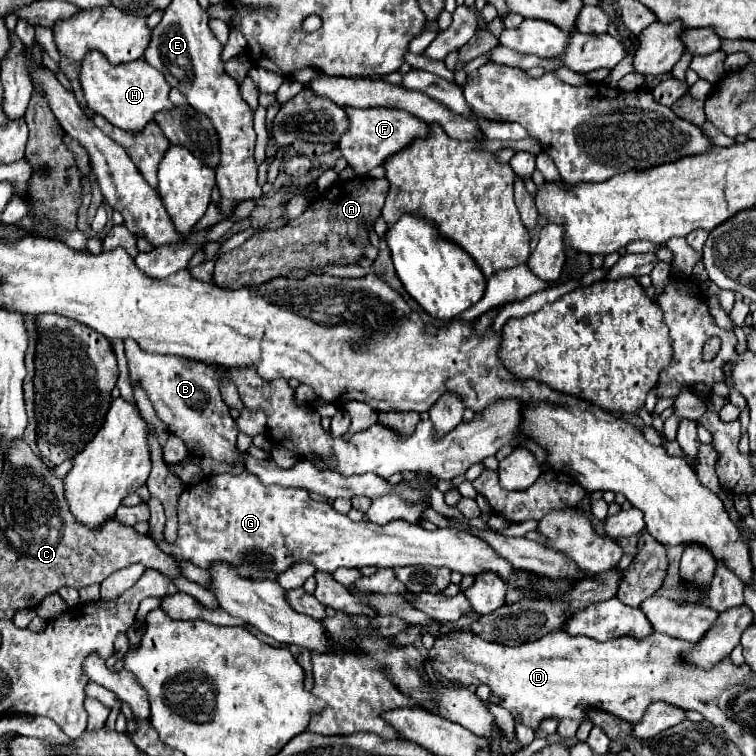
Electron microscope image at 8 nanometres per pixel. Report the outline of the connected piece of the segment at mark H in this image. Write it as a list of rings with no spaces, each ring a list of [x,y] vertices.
[[[90,51],[80,69],[80,83],[84,89],[84,97],[88,107],[94,113],[100,113],[112,125],[124,131],[144,131],[144,127],[154,121],[154,115],[160,111],[174,109],[170,101],[170,85],[166,83],[164,75],[152,69],[146,59],[136,59],[124,65],[112,65],[108,59],[96,51]]]

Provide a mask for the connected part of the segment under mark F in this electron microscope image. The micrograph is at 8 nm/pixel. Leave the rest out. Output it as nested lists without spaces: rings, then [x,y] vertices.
[[[348,107],[344,111],[350,119],[350,131],[346,131],[342,135],[342,141],[338,147],[340,147],[340,151],[344,151],[342,155],[346,157],[346,161],[350,163],[350,167],[354,169],[356,175],[368,175],[374,167],[382,165],[388,157],[406,149],[416,139],[426,139],[430,133],[428,123],[424,123],[422,119],[418,119],[406,111],[386,109],[386,107],[378,107],[378,109]]]

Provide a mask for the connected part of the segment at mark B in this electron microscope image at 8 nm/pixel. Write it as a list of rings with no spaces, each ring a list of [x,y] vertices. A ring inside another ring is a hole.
[[[124,339],[124,349],[132,385],[146,391],[156,417],[168,427],[170,433],[184,441],[190,455],[210,457],[216,461],[234,461],[240,457],[236,451],[236,437],[240,431],[218,391],[220,381],[216,365],[196,363],[174,355],[152,355],[142,351],[134,339]]]

